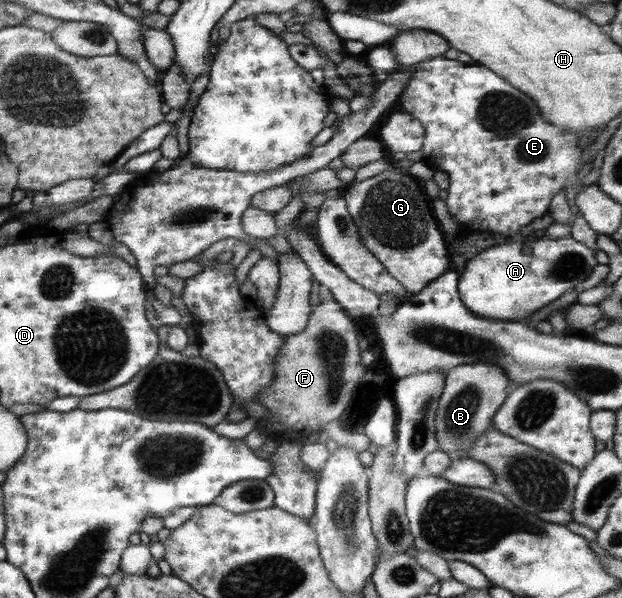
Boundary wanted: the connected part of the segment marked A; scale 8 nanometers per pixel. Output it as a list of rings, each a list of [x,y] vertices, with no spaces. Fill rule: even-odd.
[[[542,236],[538,240],[510,237],[466,262],[459,274],[458,288],[464,306],[472,314],[528,324],[536,311],[586,281],[599,266],[596,250],[570,236],[558,239]]]

